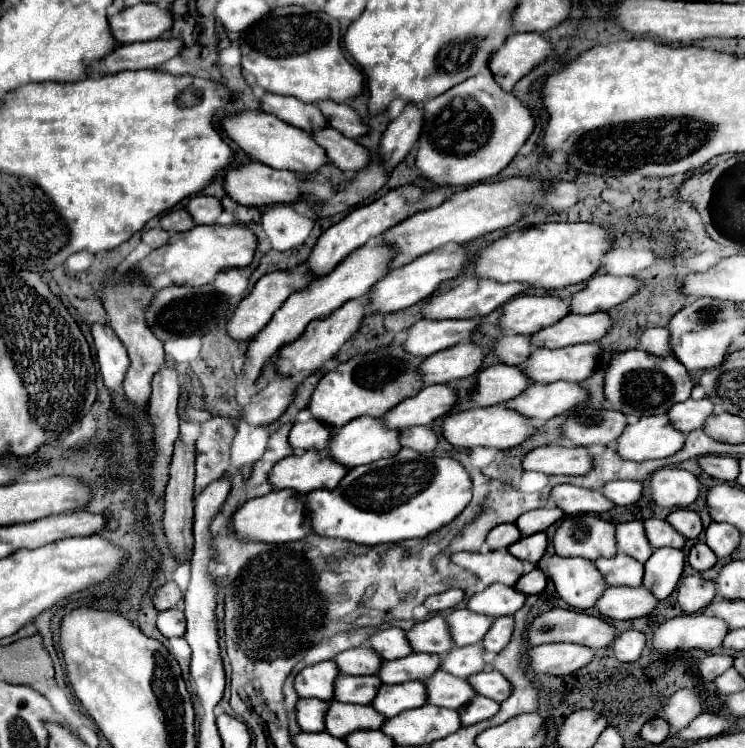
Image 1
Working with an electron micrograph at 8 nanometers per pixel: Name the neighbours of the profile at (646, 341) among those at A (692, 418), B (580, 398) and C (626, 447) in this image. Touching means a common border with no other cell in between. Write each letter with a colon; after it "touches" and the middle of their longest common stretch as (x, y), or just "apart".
A: apart
B: apart
C: apart

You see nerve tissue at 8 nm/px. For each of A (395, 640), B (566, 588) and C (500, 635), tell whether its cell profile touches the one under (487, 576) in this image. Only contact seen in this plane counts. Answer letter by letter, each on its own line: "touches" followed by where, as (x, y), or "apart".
A: apart
B: apart
C: apart

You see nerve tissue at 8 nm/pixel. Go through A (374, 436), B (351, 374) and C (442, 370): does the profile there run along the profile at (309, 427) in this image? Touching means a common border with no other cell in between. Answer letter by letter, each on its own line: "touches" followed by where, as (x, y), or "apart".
A: touches (329, 441)
B: touches (323, 421)
C: apart

